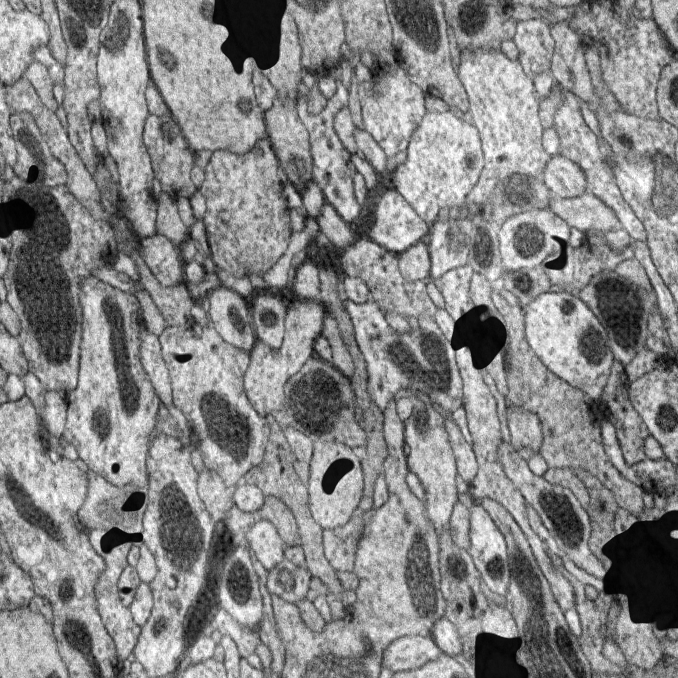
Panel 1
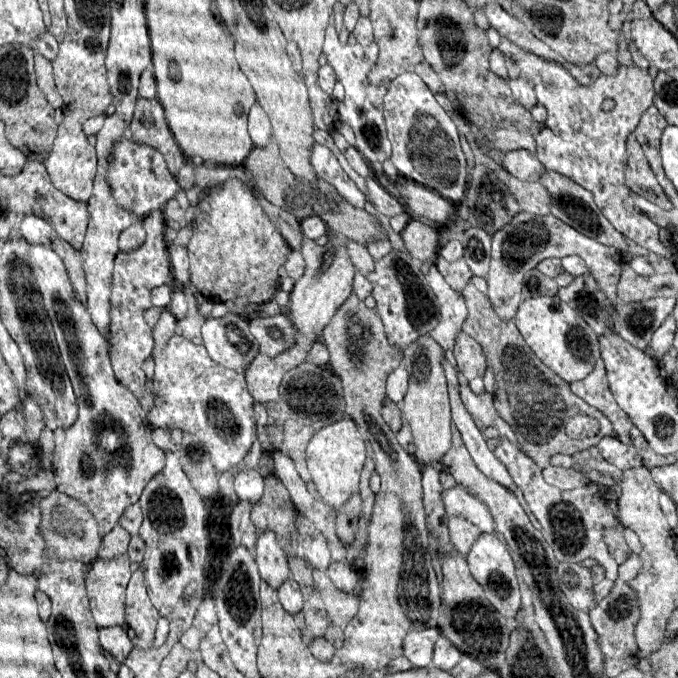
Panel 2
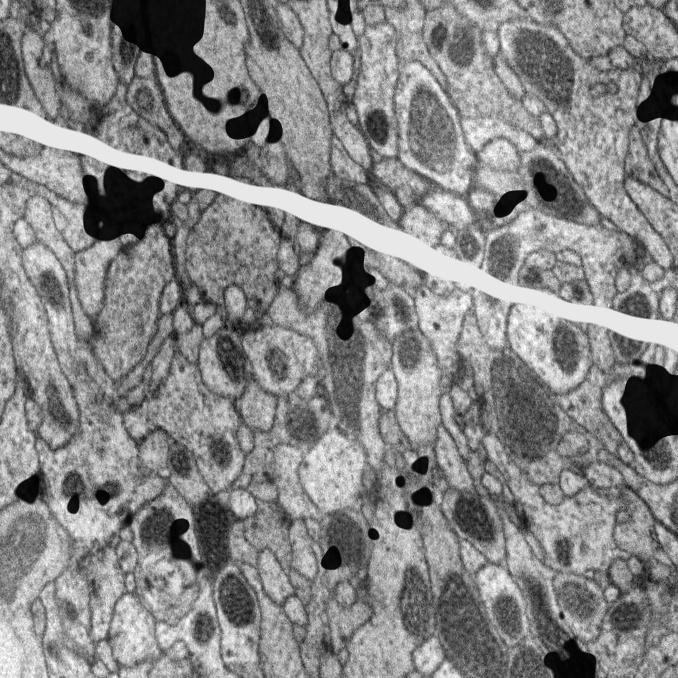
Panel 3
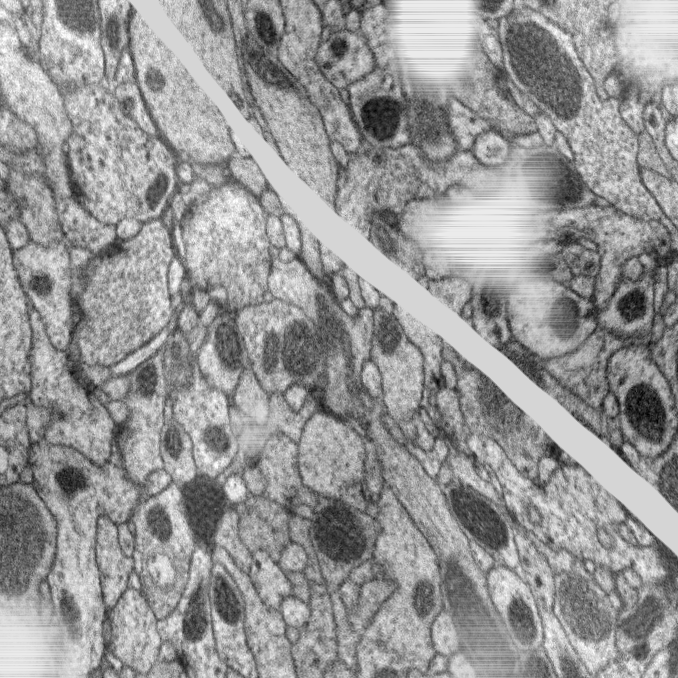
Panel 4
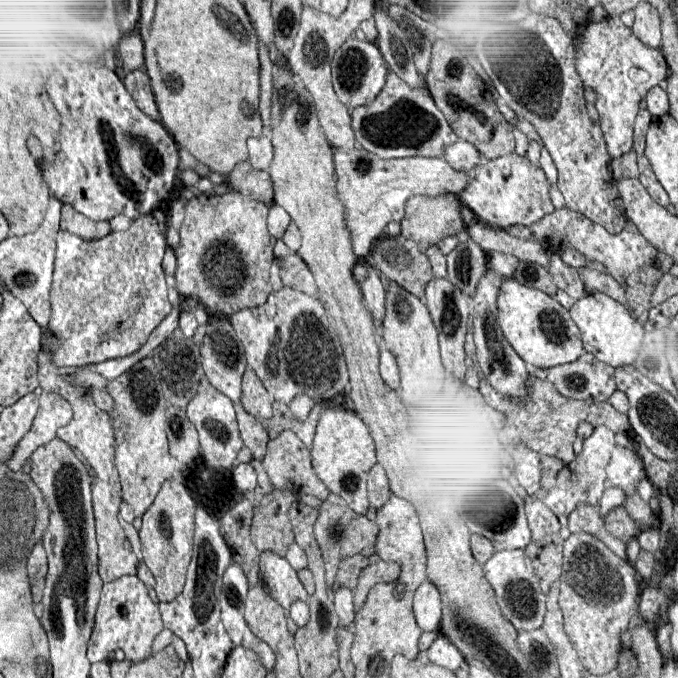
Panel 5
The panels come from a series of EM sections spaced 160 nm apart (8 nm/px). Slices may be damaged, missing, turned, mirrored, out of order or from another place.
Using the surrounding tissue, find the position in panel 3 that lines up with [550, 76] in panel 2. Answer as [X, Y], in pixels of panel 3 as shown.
[557, 65]

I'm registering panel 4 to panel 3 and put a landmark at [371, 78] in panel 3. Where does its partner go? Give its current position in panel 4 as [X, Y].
[370, 72]

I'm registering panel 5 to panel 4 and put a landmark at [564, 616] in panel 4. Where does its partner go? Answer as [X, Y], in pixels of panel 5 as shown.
[571, 585]

